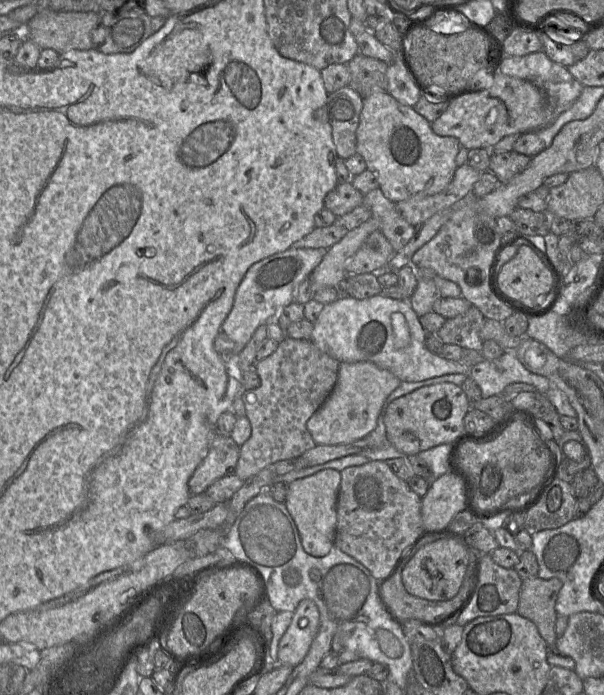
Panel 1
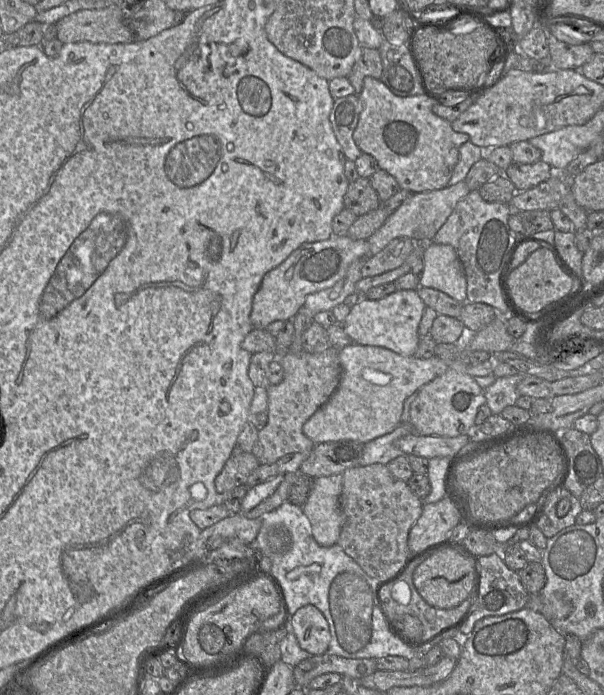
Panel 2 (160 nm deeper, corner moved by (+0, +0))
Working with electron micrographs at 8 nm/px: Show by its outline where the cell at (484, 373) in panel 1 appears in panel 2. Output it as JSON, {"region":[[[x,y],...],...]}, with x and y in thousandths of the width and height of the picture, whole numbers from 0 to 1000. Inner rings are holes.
{"region":[[[856,537],[848,541],[825,542],[801,560],[805,581],[813,596],[825,597],[829,591],[846,583],[853,583],[858,574],[856,553],[863,548],[864,540]]]}

